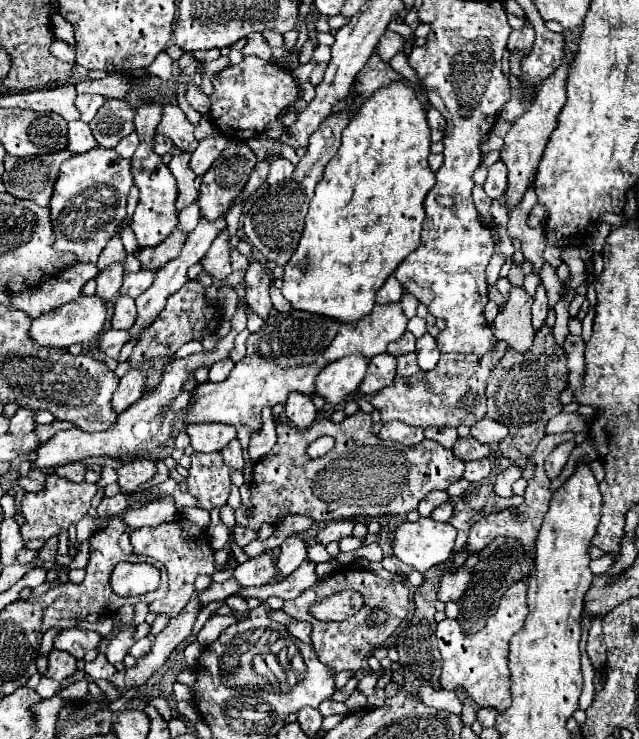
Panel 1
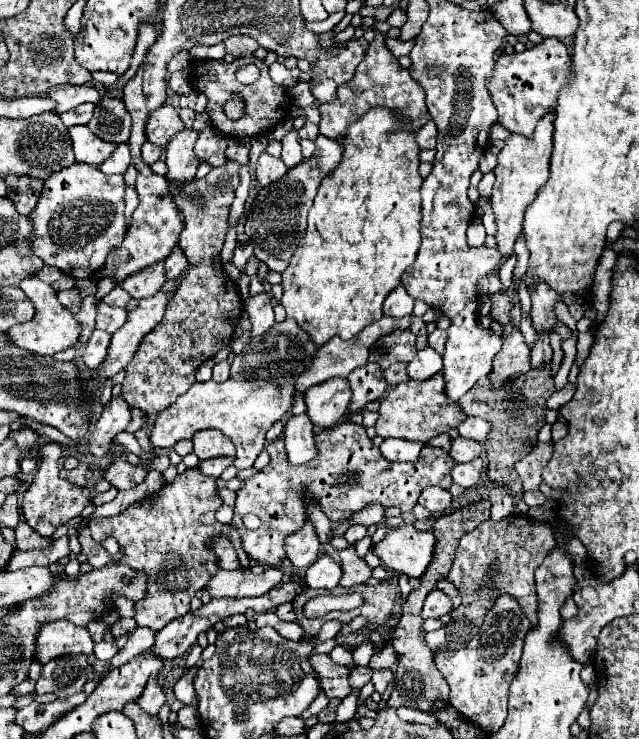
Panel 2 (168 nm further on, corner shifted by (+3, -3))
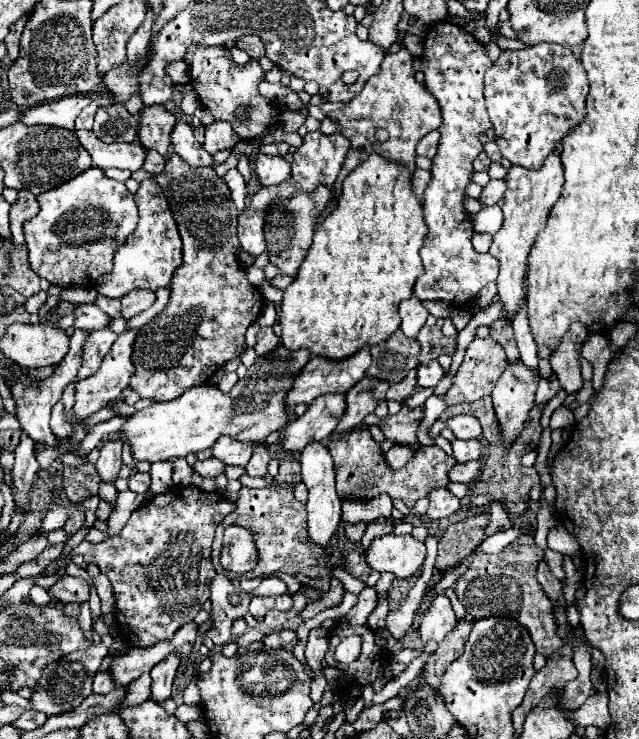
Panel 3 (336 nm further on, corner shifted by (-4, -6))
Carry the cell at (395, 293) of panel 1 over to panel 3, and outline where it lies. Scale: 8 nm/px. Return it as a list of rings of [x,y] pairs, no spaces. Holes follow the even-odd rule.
[[[409,296],[399,304],[399,316],[401,316],[401,330],[405,332],[405,336],[415,338],[421,326],[425,324],[429,312],[423,308],[417,296]]]

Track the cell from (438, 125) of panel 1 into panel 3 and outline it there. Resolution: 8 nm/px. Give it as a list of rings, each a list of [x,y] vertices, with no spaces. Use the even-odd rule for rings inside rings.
[[[433,130],[421,138],[421,142],[417,144],[417,154],[433,158],[437,154],[437,144],[439,144],[439,130]]]

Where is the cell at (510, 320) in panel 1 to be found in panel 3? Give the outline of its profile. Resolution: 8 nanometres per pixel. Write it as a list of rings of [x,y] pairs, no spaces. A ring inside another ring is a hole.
[[[515,360],[507,364],[499,382],[495,384],[491,396],[505,446],[509,446],[523,430],[527,412],[535,402],[539,378],[539,372],[533,372],[521,360]]]

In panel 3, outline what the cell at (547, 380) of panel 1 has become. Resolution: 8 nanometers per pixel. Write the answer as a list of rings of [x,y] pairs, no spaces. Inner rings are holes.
[[[485,396],[485,398],[481,398],[477,402],[471,402],[471,404],[449,406],[439,416],[443,422],[447,422],[449,418],[459,416],[459,414],[473,414],[481,422],[483,436],[489,442],[489,454],[487,454],[487,460],[485,460],[481,478],[473,486],[473,496],[471,496],[471,504],[473,506],[485,506],[485,504],[491,504],[491,502],[501,500],[501,502],[505,502],[505,508],[507,508],[509,514],[521,514],[521,512],[527,510],[527,506],[529,506],[529,490],[539,484],[539,476],[537,476],[537,470],[535,468],[525,468],[521,464],[521,458],[529,450],[537,450],[537,444],[539,444],[539,438],[541,438],[541,430],[543,430],[541,424],[539,424],[539,418],[541,418],[543,408],[545,408],[545,404],[535,404],[529,410],[529,416],[525,420],[525,428],[523,428],[521,436],[517,436],[517,440],[509,448],[505,448],[505,444],[501,444],[501,428],[497,428],[497,418],[495,418],[495,412],[493,412],[491,396]]]

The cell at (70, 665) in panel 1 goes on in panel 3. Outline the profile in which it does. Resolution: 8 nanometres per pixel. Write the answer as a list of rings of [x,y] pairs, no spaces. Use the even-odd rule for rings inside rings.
[[[97,644],[89,650],[73,652],[53,664],[49,664],[37,684],[37,690],[31,696],[33,710],[39,710],[39,712],[45,712],[47,716],[53,716],[53,714],[61,714],[61,712],[69,712],[69,710],[77,708],[77,704],[81,704],[81,700],[85,700],[89,694],[93,694],[91,684],[93,684],[95,672],[101,666],[101,660],[107,656],[107,652],[109,650],[105,648],[105,644]]]

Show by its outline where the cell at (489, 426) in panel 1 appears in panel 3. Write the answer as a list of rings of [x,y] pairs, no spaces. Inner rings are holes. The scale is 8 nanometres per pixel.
[[[455,416],[455,418],[447,420],[447,428],[451,428],[453,434],[461,440],[479,438],[483,432],[479,426],[479,420],[475,416]]]

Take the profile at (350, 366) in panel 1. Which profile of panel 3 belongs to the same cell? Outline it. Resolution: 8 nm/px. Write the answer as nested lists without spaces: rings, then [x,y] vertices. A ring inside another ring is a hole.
[[[319,396],[303,416],[295,418],[285,428],[283,448],[293,454],[301,452],[311,440],[323,442],[331,438],[337,422],[341,420],[341,412],[345,412],[345,396]]]

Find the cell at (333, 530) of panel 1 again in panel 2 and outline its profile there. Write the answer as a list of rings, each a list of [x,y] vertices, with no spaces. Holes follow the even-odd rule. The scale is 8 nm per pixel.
[[[350,525],[348,531],[344,533],[344,539],[346,539],[350,545],[354,545],[356,541],[360,541],[362,537],[366,537],[366,527],[364,527],[364,525]]]

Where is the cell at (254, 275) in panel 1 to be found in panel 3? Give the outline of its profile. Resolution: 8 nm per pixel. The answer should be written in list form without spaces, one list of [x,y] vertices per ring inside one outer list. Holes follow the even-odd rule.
[[[263,326],[257,334],[257,344],[255,344],[255,352],[261,356],[261,354],[267,354],[271,352],[275,346],[279,344],[279,338],[275,336],[275,332],[269,328],[269,326]]]

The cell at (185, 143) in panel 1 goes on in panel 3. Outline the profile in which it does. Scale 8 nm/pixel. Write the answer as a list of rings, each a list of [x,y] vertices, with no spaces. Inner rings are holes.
[[[145,106],[141,110],[141,130],[139,142],[149,150],[157,150],[159,154],[167,154],[171,146],[171,132],[175,128],[175,114],[165,106]]]

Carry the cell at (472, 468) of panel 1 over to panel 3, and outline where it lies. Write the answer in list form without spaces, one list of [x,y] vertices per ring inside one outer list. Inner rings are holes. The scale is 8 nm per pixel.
[[[471,460],[471,462],[465,462],[465,464],[455,464],[453,470],[449,472],[449,480],[471,484],[471,482],[477,480],[479,472],[481,472],[481,462],[479,460]]]

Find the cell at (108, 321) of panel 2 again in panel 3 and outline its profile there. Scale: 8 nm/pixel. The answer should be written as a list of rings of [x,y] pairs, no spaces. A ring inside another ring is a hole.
[[[81,304],[75,312],[73,328],[99,330],[99,328],[107,328],[109,322],[111,322],[111,316],[105,316],[105,312],[101,312],[101,308],[97,308],[95,304]]]

